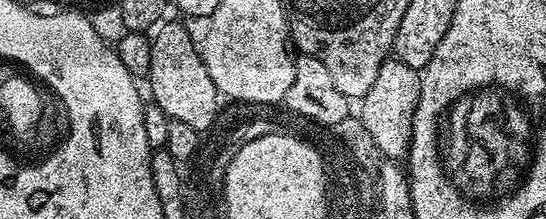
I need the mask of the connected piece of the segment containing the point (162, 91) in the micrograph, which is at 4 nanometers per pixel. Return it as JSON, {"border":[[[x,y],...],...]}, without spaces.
{"border":[[[166,23],[154,32],[151,39],[149,73],[145,76],[146,82],[151,82],[150,98],[171,121],[182,121],[200,133],[207,133],[219,115],[220,93],[213,85],[213,77],[209,77],[209,69],[205,69],[196,40],[195,43],[191,40],[190,33],[181,24]]]}

